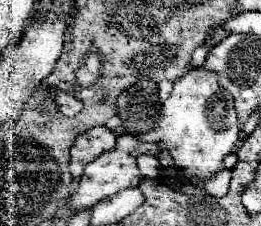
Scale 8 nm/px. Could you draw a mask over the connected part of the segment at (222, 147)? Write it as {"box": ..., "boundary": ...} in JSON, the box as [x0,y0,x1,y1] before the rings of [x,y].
{"box":[137,66,239,180],"boundary":[[[189,66],[173,84],[169,98],[163,104],[163,120],[153,130],[137,136],[141,142],[165,142],[175,166],[205,180],[213,172],[223,170],[223,158],[233,150],[239,140],[239,120],[231,94],[219,86],[219,78],[205,68]]]}

